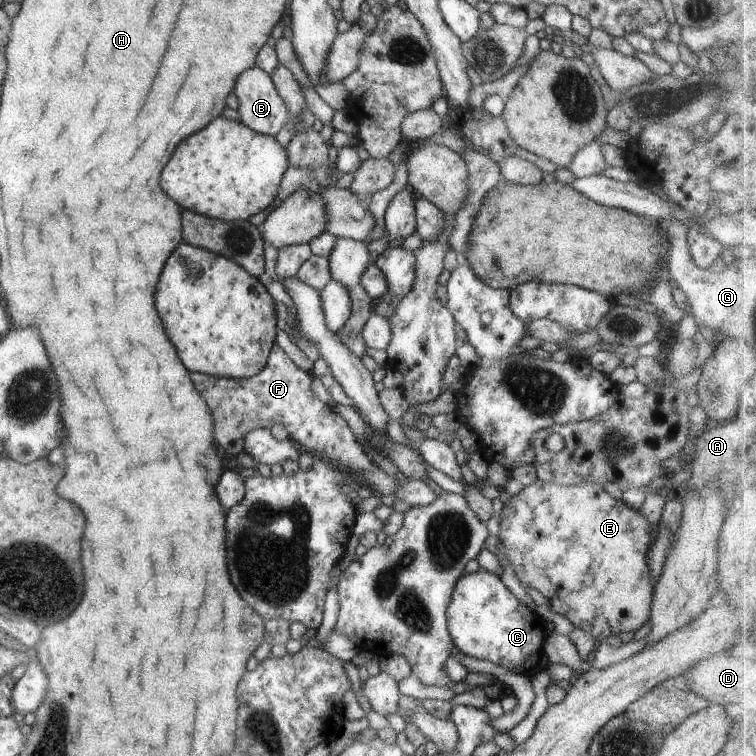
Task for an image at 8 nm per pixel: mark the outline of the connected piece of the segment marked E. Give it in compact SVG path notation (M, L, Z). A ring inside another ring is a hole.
M539 479L534 484L525 487L521 492L518 492L516 496L513 496L506 502L503 509L500 510L500 535L499 539L505 548L505 552L508 555L516 576L521 581L522 586L526 588L535 588L538 592L541 592L544 597L550 601L551 614L561 614L565 616L574 627L582 628L592 634L596 643L600 642L603 638L607 638L610 635L617 635L619 632L635 632L639 630L651 616L651 607L653 602L653 595L655 592L654 584L652 584L652 576L650 576L649 558L648 552L651 546L655 542L653 533L655 528L649 522L649 519L633 507L623 502L622 499L616 500L612 498L603 486L600 484L594 484L592 482L583 481L582 483L574 483L568 485L558 485L555 483L544 483Z

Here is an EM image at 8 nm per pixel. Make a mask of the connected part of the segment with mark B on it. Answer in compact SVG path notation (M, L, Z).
M250 68L244 72L236 82L234 94L239 102L236 120L253 132L275 138L289 121L286 104L271 76L260 68Z

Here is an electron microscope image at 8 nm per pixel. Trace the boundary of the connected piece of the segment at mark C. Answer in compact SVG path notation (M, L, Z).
M487 571L464 574L458 580L446 617L450 637L459 652L489 660L508 672L524 667L532 656L542 654L548 636L546 617L520 604L500 576Z

